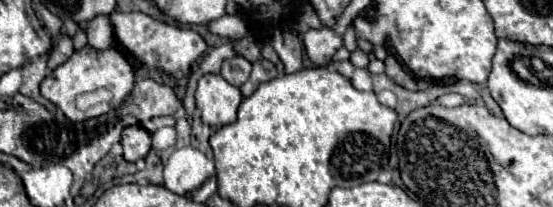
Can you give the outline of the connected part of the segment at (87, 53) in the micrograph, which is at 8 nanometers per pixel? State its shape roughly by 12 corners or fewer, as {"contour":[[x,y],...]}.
{"contour":[[108,48],[74,52],[40,84],[68,120],[84,122],[74,98],[108,88],[114,108],[134,88],[132,66]]}

